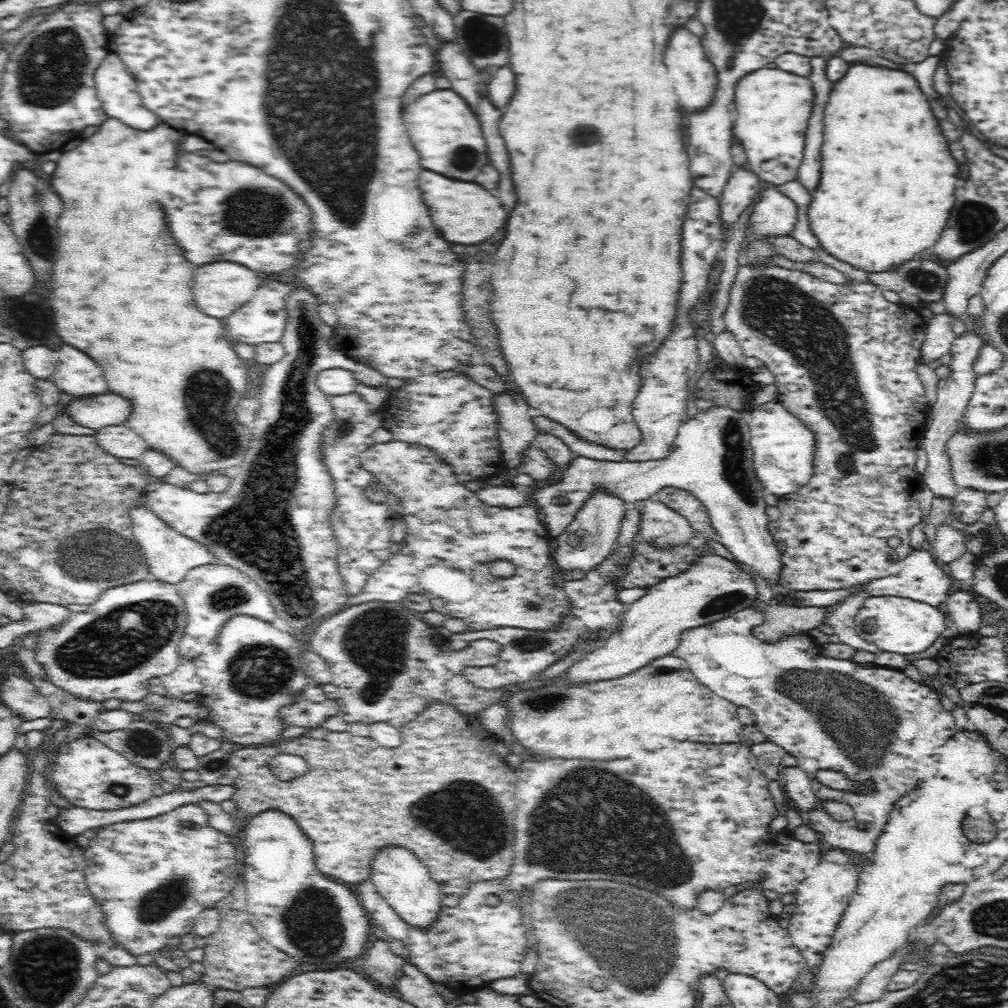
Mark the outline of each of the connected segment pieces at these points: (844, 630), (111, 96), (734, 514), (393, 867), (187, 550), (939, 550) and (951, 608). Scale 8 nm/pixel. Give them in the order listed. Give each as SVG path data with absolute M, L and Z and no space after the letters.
M858 592L858 594L848 596L836 606L835 610L827 613L824 623L831 626L832 630L835 630L834 634L840 638L840 642L852 647L862 645L862 649L866 650L866 652L872 649L872 654L880 655L880 650L875 649L871 644L862 643L862 639L854 632L856 613L863 605L866 597L869 597L869 594L865 592Z
M116 54L106 56L104 64L100 64L100 68L96 70L96 90L106 116L116 118L126 126L144 132L154 130L160 124L160 118L140 104L140 96L136 96L136 80L132 80L132 76L126 72L124 64L120 64L120 58Z
M710 406L679 424L672 448L664 458L630 462L574 456L558 483L529 492L529 495L546 514L543 523L548 536L553 539L573 519L583 500L598 488L616 493L634 504L666 487L691 492L703 504L718 542L735 560L751 566L754 574L762 576L774 590L785 593L775 582L781 565L781 551L765 528L770 521L765 511L770 497L764 494L762 485L753 474L748 421L748 411L736 412L728 406Z
M384 845L371 856L369 882L408 924L427 927L435 919L437 910L442 905L444 894L439 885L432 880L426 865L404 845Z
M144 504L144 508L132 510L133 542L136 543L143 556L151 580L162 584L177 585L189 568L204 566L215 562L207 548L195 540L188 540L167 528L163 522Z
M946 522L936 528L936 537L931 541L932 556L939 563L951 563L963 554L968 553L968 536L964 536L963 530L947 526Z
M952 590L946 597L946 610L952 622L956 624L960 634L974 633L982 620L980 620L979 603L968 590Z

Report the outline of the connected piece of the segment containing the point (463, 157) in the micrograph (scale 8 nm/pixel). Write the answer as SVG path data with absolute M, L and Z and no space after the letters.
M432 90L414 100L402 112L406 132L420 156L422 168L452 176L456 180L472 180L482 164L486 164L486 146L478 120L470 114L464 100L452 90Z

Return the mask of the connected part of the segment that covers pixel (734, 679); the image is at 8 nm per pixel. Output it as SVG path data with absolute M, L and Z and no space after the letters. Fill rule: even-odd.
M759 606L740 609L720 620L684 631L674 654L686 661L691 673L714 694L730 700L736 706L746 704L752 708L754 726L765 734L768 741L781 746L787 754L796 758L797 767L808 775L815 796L824 799L832 797L838 802L849 804L854 810L854 818L848 821L832 821L823 810L812 810L810 814L802 815L805 824L820 834L822 840L830 846L862 854L871 853L879 835L884 832L884 825L888 824L888 815L894 803L916 788L927 768L938 759L944 743L959 731L955 718L952 713L944 711L938 702L940 699L932 690L916 684L916 681L907 677L905 671L824 656L822 644L816 642L810 632L784 633L777 641L760 640L750 632L751 628L764 624L764 621L764 613ZM848 756L872 756L880 760L864 760L870 764L860 766ZM826 769L840 771L850 779L872 779L874 790L866 794L833 791L815 777L817 770Z

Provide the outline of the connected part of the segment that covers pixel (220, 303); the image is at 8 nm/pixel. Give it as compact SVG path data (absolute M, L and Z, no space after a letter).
M216 262L208 266L200 266L194 270L194 284L192 284L192 298L200 312L212 318L225 319L234 310L250 299L251 292L260 286L260 274L238 264Z

